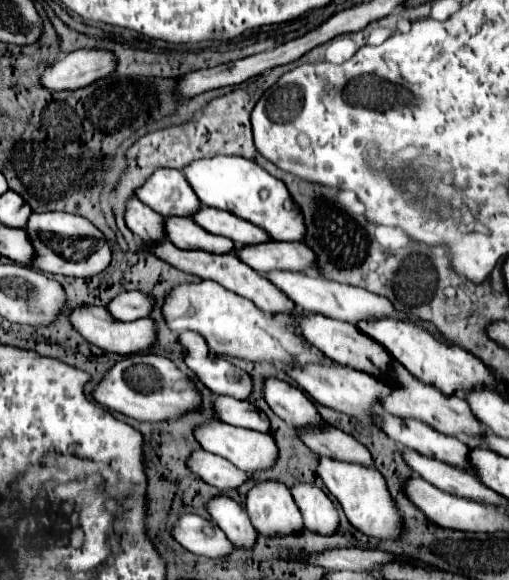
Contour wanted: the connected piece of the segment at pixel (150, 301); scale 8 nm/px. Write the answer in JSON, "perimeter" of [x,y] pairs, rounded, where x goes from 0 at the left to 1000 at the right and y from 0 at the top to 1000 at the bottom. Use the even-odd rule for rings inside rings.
{"perimeter":[[[277,500],[238,503],[230,514],[222,514],[210,524],[222,548],[234,548],[242,555],[257,555],[257,552],[293,545],[301,528],[305,528],[305,514],[289,503],[277,503]]]}

